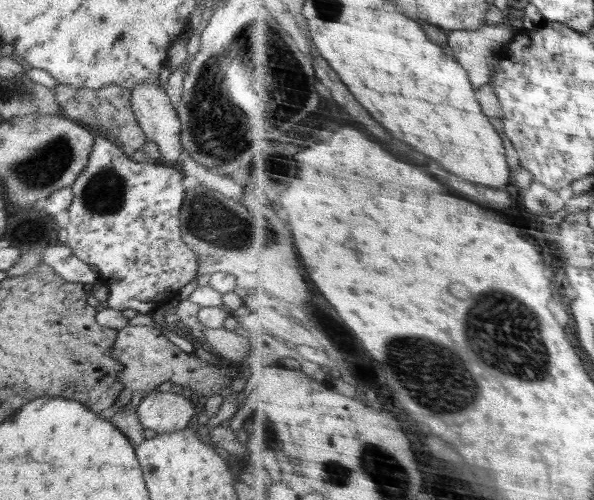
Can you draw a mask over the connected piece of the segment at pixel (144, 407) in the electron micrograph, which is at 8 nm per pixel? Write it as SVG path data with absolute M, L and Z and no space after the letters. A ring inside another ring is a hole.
M156 391L144 396L136 409L143 428L156 433L182 430L196 414L192 399L188 400L170 391Z

